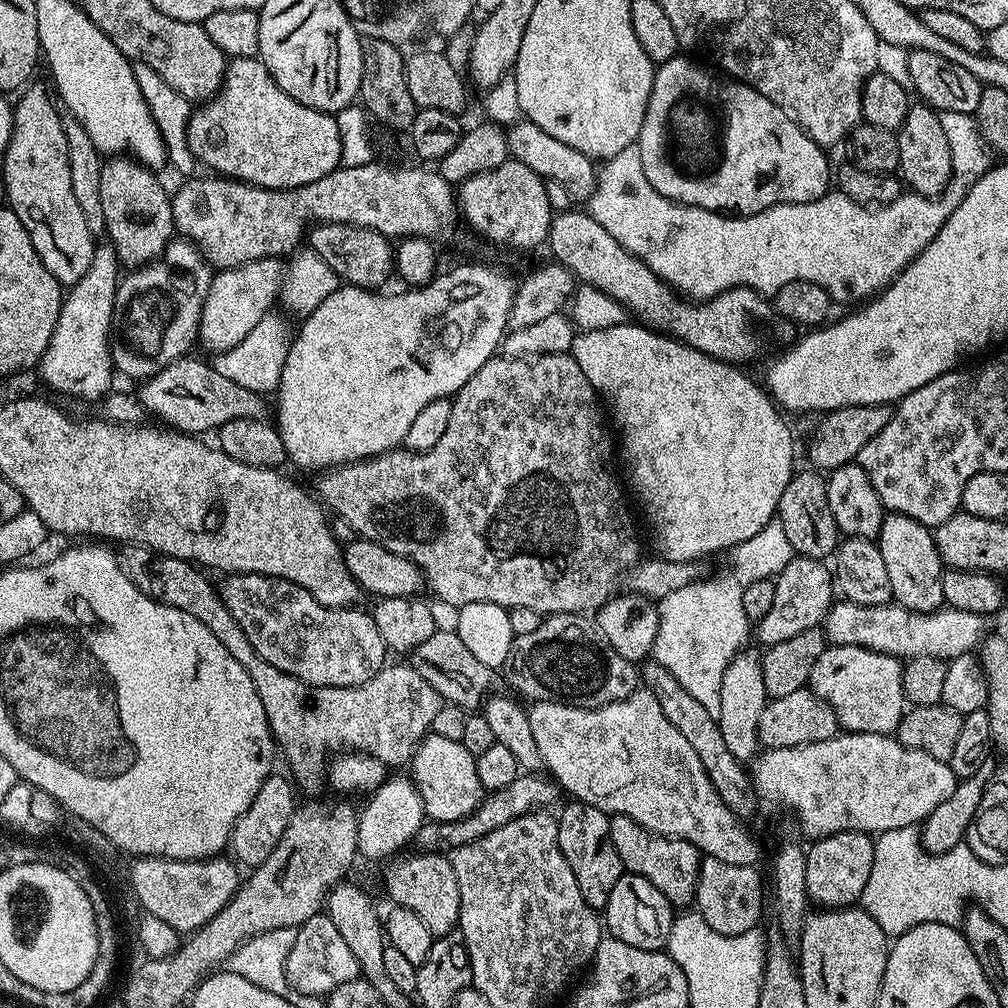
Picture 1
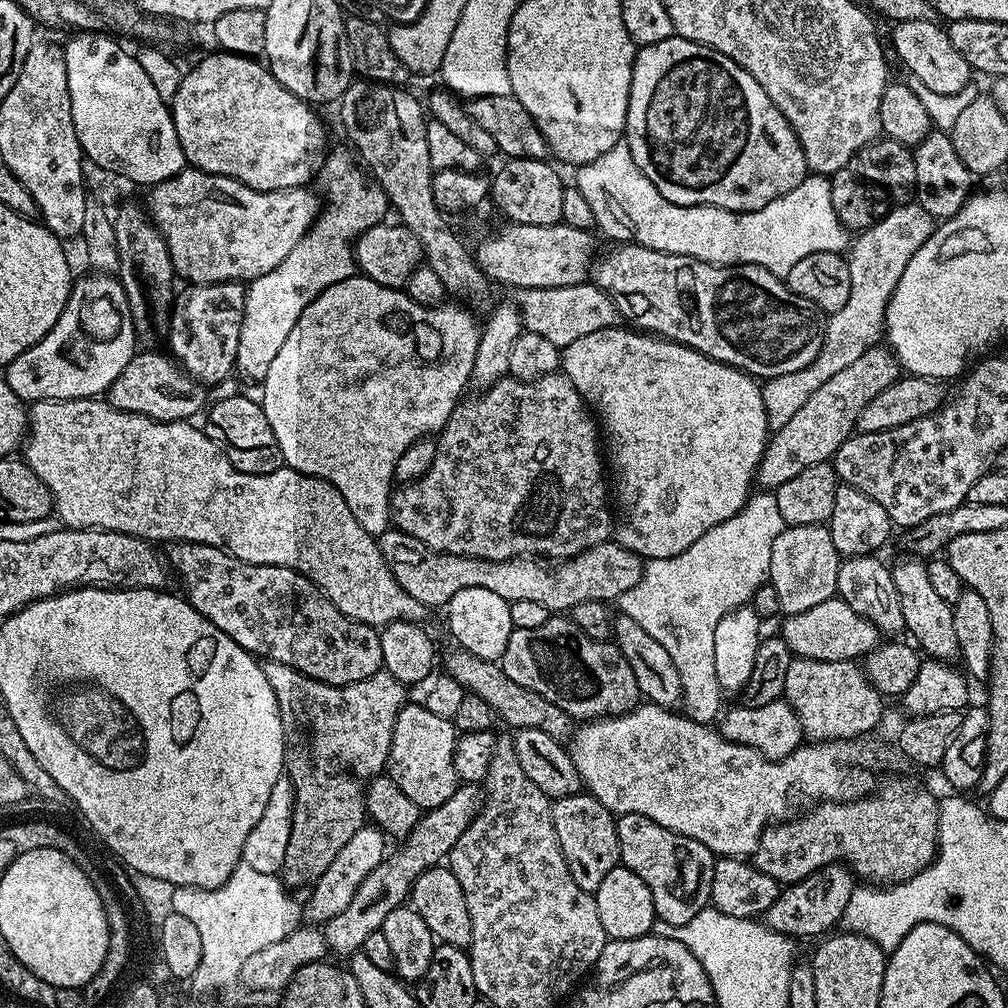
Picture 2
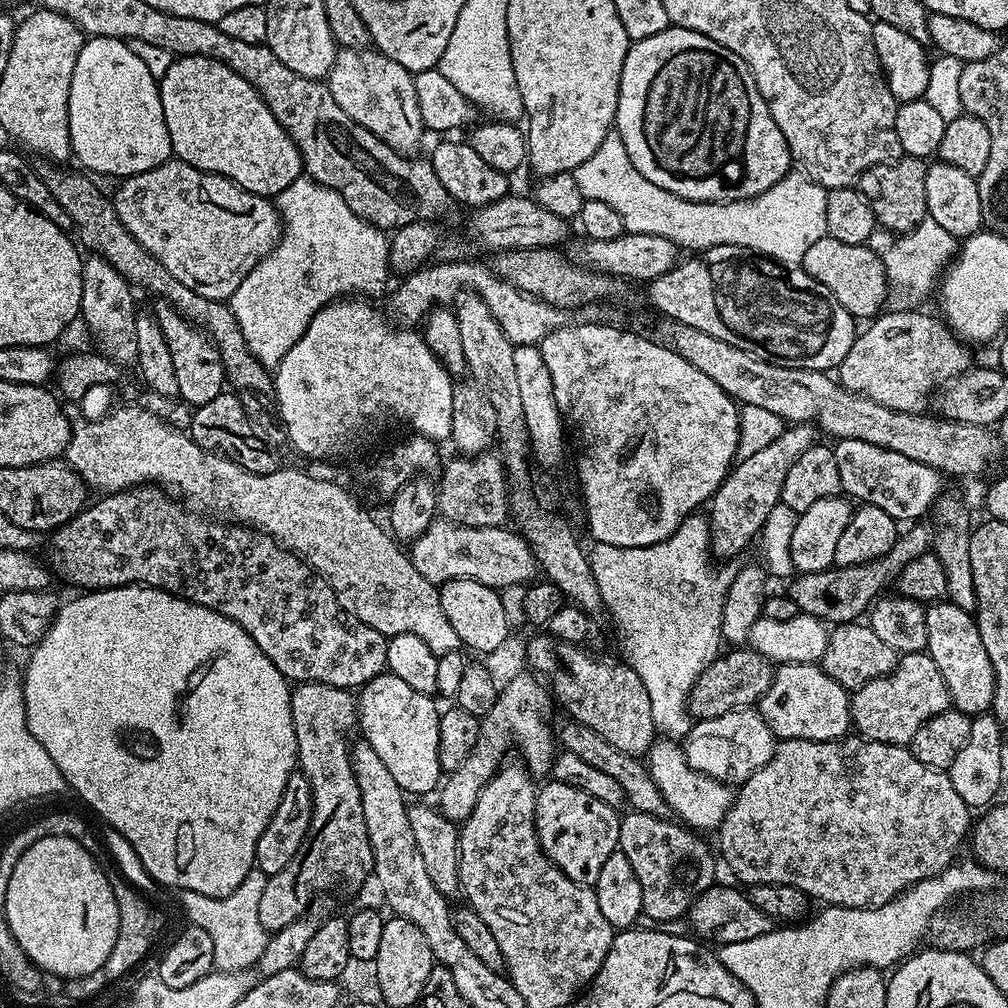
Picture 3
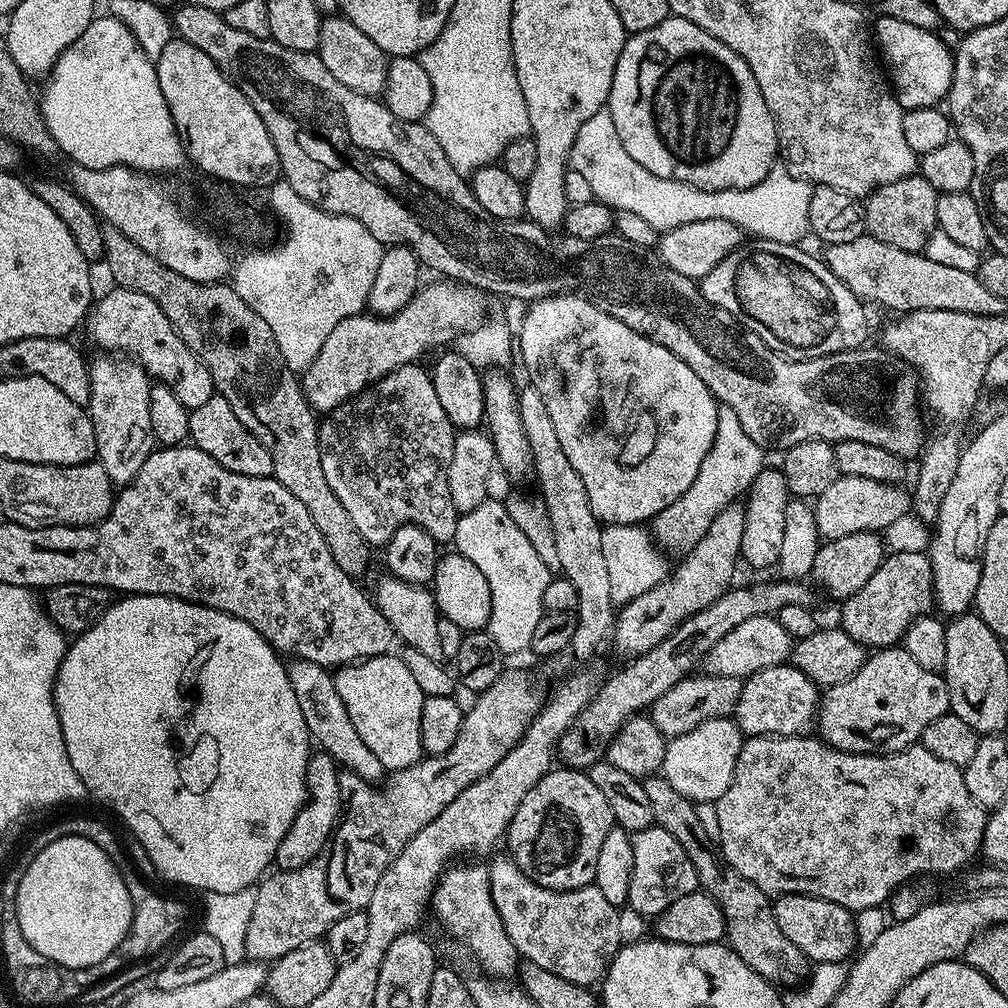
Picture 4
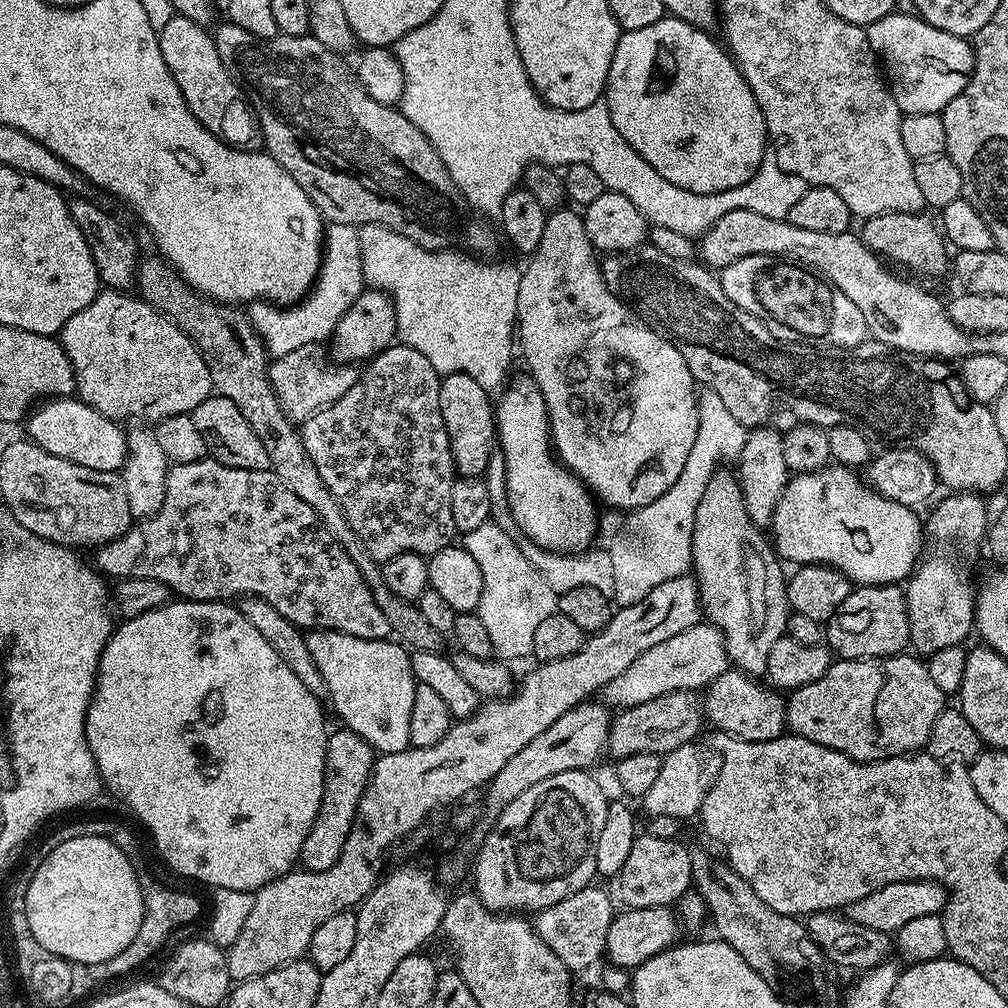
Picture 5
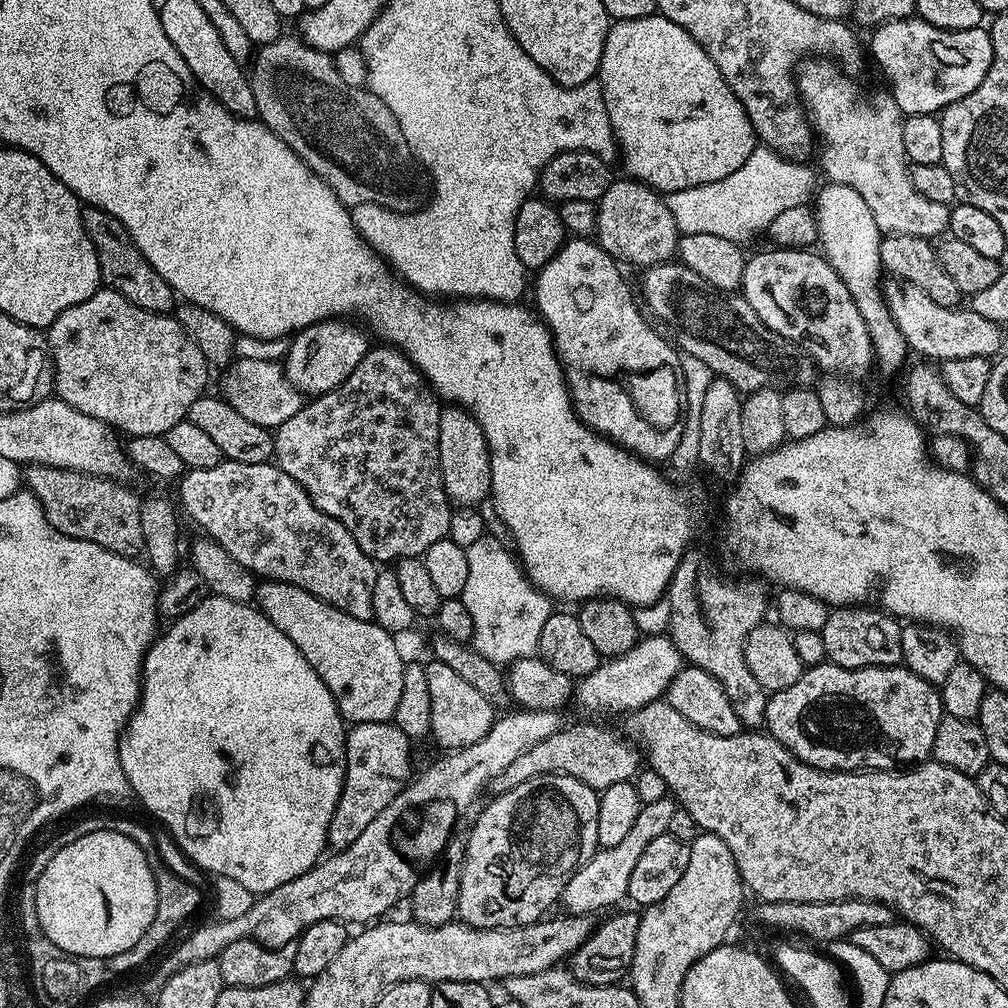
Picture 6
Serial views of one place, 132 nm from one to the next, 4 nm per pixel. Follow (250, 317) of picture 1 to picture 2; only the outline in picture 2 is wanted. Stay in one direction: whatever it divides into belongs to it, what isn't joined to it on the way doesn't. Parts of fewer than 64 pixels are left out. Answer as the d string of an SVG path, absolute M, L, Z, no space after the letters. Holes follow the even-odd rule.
M233 282L231 284L188 284L184 289L175 293L172 301L172 316L166 325L166 337L168 336L168 344L171 355L174 357L177 364L181 368L185 368L190 375L201 384L211 386L211 384L220 384L228 375L233 375L236 366L236 355L238 354L238 334L242 334L242 318L244 317L244 293L246 291L245 285L240 282Z

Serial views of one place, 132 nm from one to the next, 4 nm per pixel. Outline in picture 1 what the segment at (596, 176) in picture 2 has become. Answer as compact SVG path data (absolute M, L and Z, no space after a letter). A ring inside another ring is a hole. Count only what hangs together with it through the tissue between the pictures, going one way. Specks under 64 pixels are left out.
M971 115L965 120L940 121L948 132L952 181L949 182L948 189L935 198L901 194L884 208L874 209L858 206L850 202L846 194L839 190L830 190L814 202L776 204L752 216L721 214L689 204L677 204L676 201L658 194L658 190L650 186L646 170L642 170L639 147L633 146L614 154L614 158L603 161L596 178L596 190L587 199L586 208L594 222L598 222L598 226L606 226L614 242L618 242L643 264L650 266L650 270L654 270L654 274L671 284L677 293L693 301L711 300L727 288L752 288L755 292L772 298L779 288L786 286L786 282L805 280L825 288L833 301L840 303L841 300L844 304L851 300L864 302L896 279L896 275L936 237L938 230L942 230L946 218L950 218L950 214L962 202L971 184L993 167L994 160L991 160L993 157L990 149Z

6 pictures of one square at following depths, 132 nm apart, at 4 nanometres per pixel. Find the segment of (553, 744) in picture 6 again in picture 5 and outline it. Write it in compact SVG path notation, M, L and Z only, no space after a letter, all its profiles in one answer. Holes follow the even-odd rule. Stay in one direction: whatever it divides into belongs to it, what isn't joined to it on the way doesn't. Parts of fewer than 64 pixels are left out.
M695 691L671 692L650 698L650 702L615 713L608 735L607 755L612 755L617 761L630 754L654 754L663 758L678 750L678 746L693 743L700 723L703 725L705 720L701 697Z

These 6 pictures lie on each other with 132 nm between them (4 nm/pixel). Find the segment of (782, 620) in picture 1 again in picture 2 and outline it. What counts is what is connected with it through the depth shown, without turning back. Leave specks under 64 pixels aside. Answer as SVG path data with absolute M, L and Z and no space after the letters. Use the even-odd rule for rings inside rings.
M815 524L793 528L785 526L778 534L778 538L774 538L774 550L770 550L770 574L768 575L774 590L778 590L781 613L789 616L802 614L810 610L810 606L818 606L822 602L833 599L836 596L841 559L839 550L834 546L834 538L830 538L830 530L825 525Z

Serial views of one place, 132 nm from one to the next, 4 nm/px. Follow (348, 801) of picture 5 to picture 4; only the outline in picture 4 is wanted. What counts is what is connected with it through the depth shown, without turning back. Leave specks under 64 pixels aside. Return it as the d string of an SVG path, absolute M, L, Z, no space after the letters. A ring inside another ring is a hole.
M316 750L309 755L306 766L306 786L308 787L308 799L298 810L294 822L290 822L290 830L286 830L286 838L282 838L282 842L278 842L274 864L281 872L298 870L309 864L318 853L324 851L328 847L328 841L336 831L336 825L342 815L338 765L330 753Z

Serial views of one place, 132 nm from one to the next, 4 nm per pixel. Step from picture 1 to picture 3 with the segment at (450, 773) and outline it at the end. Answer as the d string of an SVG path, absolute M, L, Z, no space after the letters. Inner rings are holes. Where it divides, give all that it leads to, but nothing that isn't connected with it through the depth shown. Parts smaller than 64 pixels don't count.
M383 671L372 681L364 685L358 692L358 732L362 739L374 746L374 754L385 764L386 770L394 777L394 782L406 794L412 792L428 792L441 783L442 773L438 762L438 722L441 709L436 708L437 701L426 694L418 694L402 678L398 678L390 671Z

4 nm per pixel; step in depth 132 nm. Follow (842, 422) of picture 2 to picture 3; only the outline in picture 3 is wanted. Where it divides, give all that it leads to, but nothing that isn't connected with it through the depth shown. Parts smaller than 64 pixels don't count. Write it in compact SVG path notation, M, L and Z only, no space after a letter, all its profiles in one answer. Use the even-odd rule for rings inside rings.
M888 310L883 314L877 315L875 319L871 321L872 324L868 329L861 331L856 337L854 346L850 346L850 354L846 354L846 358L842 358L838 369L838 383L841 388L845 388L848 392L855 392L857 396L865 396L867 400L873 400L878 402L882 406L890 406L890 410L902 410L903 412L919 412L923 413L924 408L928 404L928 395L932 391L935 393L937 389L953 380L955 376L961 376L963 372L967 372L969 368L973 367L974 360L968 351L970 351L967 343L961 342L939 319L935 320L932 316L927 316L926 313L920 312L921 310L909 310L909 311L895 311ZM811 423L792 424L785 427L783 434L778 438L774 438L774 442L770 442L770 446L766 446L763 450L758 450L758 454L754 454L751 458L740 460L733 467L726 479L718 486L718 490L710 501L710 509L712 508L712 516L710 515L712 546L710 552L713 557L736 556L751 540L753 543L759 537L766 518L774 510L774 506L780 503L782 482L786 482L786 470L790 470L790 466L794 466L794 462L798 462L801 454L806 450L810 450L812 445L817 443L817 440L817 429Z

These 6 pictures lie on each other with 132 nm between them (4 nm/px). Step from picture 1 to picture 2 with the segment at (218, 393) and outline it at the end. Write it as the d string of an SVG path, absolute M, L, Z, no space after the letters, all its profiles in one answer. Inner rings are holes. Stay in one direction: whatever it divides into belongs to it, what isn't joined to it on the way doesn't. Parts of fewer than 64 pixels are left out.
M171 355L156 356L152 360L152 368L144 368L136 380L135 367L126 369L123 376L116 379L115 386L108 389L106 396L111 407L121 408L124 412L140 412L144 416L153 416L156 420L191 421L205 411L205 385L201 384L181 368Z

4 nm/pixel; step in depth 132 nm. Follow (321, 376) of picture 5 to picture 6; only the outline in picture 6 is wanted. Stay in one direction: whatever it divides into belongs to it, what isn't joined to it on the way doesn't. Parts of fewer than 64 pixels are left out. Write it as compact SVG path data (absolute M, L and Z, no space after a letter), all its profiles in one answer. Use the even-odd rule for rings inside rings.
M258 358L237 359L227 365L224 381L221 382L219 391L222 398L242 418L254 422L254 426L262 426L269 430L275 430L298 414L302 407L302 394L289 382L284 373L283 367L275 360L259 360Z

